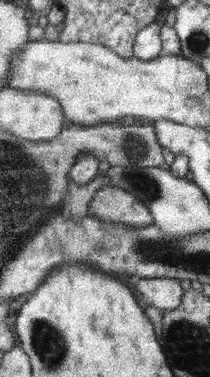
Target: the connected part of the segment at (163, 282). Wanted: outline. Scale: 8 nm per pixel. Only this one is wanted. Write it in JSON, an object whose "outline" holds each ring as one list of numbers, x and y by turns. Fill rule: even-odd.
{"outline":[[169,277,140,278,136,289,144,295,150,305,163,310,180,308,185,293,180,280]]}

